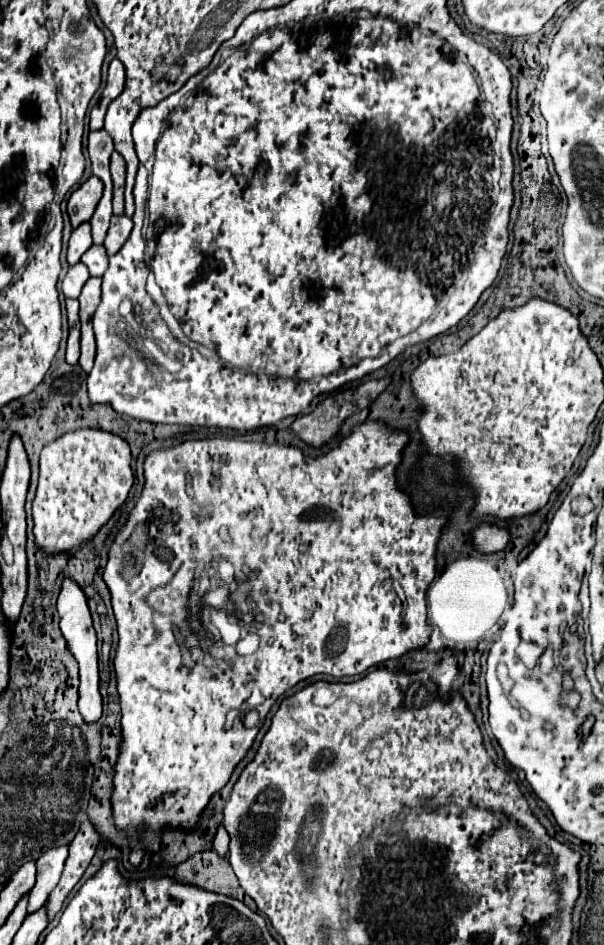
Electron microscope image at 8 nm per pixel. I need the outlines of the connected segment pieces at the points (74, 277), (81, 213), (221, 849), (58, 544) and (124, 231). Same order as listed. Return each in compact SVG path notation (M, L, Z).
M77 263L77 265L69 267L69 271L67 271L67 275L65 275L63 283L61 283L63 295L77 299L87 279L89 279L89 271L87 271L87 267L83 263Z
M95 175L89 177L79 189L73 191L67 205L67 213L73 229L93 217L93 211L101 199L101 193L103 193L103 183Z
M223 825L219 827L217 835L215 835L215 841L213 841L213 849L219 857L227 857L229 855L229 833L223 829Z
M81 429L45 445L41 451L39 487L33 501L35 541L49 555L89 541L127 499L133 485L129 445L107 431Z
M121 215L121 217L113 217L111 219L111 227L109 227L109 233L107 233L107 239L105 239L105 249L107 249L107 255L115 255L121 245L129 239L129 233L133 229L133 221L127 217L127 215Z

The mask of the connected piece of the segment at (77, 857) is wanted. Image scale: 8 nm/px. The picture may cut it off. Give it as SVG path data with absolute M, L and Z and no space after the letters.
M85 821L81 825L81 829L77 831L73 843L69 845L69 857L65 861L63 875L61 875L57 887L49 893L49 899L47 899L47 919L49 921L53 921L53 917L63 907L65 897L71 893L71 889L83 877L87 865L91 863L91 859L93 859L93 855L97 851L97 843L99 843L97 831L93 829L93 825L89 821Z

